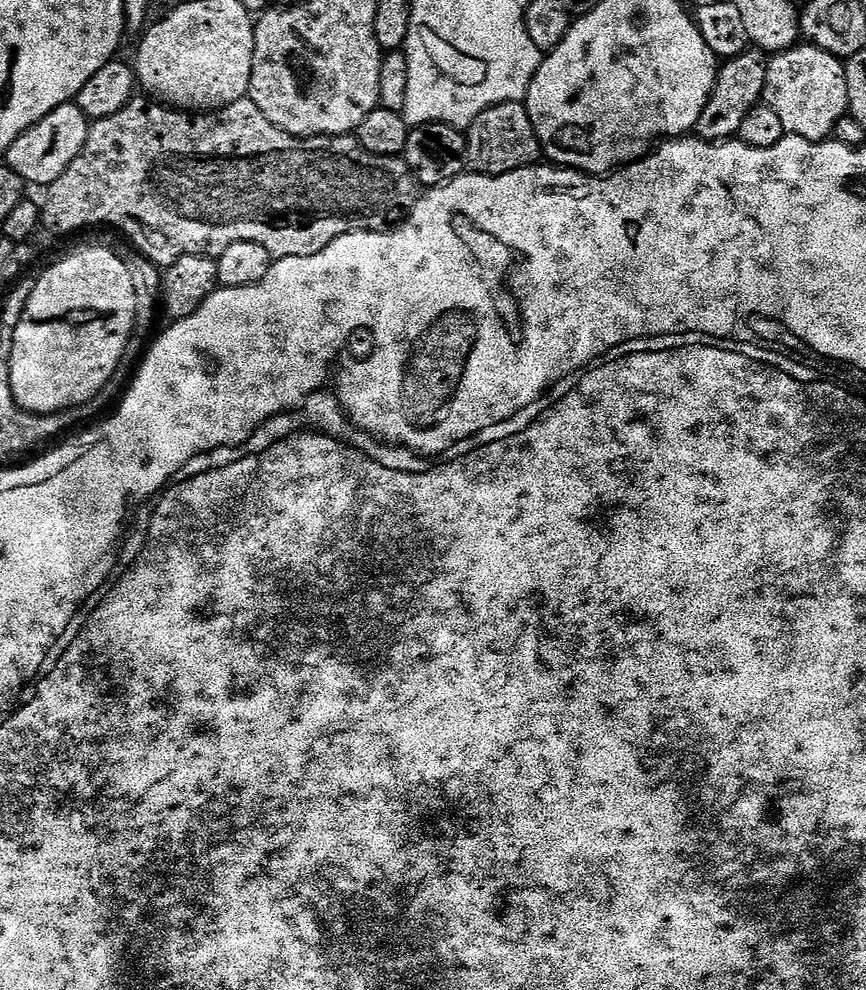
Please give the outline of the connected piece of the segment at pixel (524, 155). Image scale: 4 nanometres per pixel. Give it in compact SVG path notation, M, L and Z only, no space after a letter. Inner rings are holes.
M506 102L487 108L466 130L468 137L467 167L477 176L501 176L514 170L531 168L542 160L540 139L530 122L530 114L523 103Z

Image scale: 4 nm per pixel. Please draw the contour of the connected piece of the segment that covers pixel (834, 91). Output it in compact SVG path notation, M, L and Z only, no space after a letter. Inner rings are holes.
M807 42L773 55L768 60L763 103L778 114L787 135L807 140L829 139L835 133L836 123L849 115L845 61Z

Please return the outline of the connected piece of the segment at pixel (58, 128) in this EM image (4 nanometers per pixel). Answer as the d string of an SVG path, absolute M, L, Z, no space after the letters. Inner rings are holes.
M73 102L58 106L58 110L46 114L42 122L30 126L30 130L23 132L14 146L10 146L6 157L7 167L13 168L24 179L25 185L53 184L55 180L62 178L62 174L66 174L70 162L74 162L74 158L82 154L88 141L89 127L88 116L77 104Z

